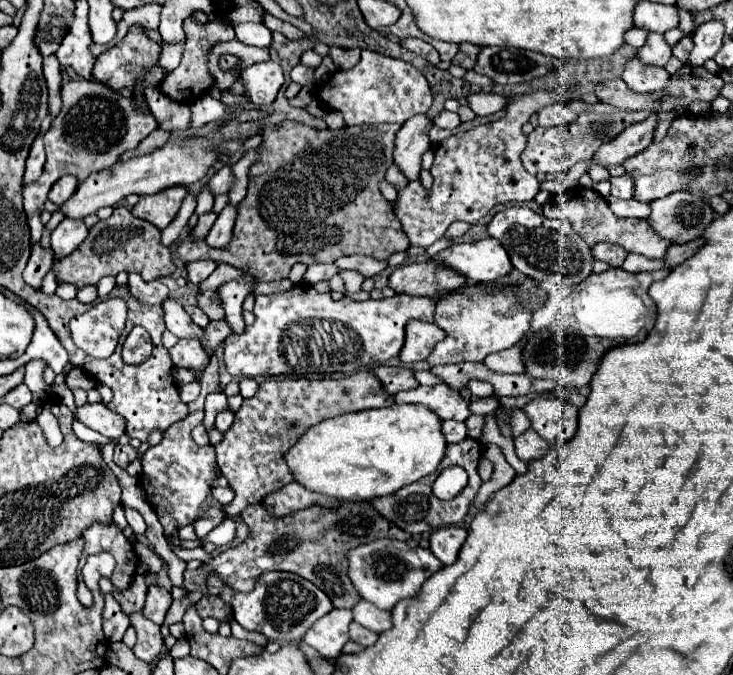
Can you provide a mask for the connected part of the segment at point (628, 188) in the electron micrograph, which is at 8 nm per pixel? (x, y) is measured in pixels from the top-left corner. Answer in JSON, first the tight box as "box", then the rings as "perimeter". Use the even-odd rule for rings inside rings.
{"box":[611,175,633,199],"perimeter":[[[631,175],[611,177],[611,195],[619,197],[619,199],[631,199],[633,197],[633,179],[631,179]]]}

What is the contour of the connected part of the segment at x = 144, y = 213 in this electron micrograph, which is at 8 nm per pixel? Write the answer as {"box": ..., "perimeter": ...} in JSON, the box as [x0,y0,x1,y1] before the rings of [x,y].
{"box":[133,187,187,229],"perimeter":[[[169,187],[155,195],[139,197],[139,203],[133,207],[133,215],[153,223],[157,229],[165,229],[181,209],[183,199],[187,197],[185,187]]]}

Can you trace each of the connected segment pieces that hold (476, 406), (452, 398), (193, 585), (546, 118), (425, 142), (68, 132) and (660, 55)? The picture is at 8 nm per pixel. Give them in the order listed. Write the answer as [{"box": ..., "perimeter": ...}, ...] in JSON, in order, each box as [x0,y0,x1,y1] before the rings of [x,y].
[{"box":[471,397,499,417],"perimeter":[[[487,397],[487,399],[479,399],[479,401],[471,403],[471,413],[473,413],[473,415],[481,415],[481,417],[485,417],[485,415],[495,413],[497,407],[499,407],[499,401],[493,399],[493,397]]]},{"box":[393,383,469,421],"perimeter":[[[445,383],[433,385],[433,387],[415,387],[407,391],[399,391],[393,395],[395,403],[421,403],[429,407],[441,421],[445,419],[457,419],[465,421],[469,413],[469,403],[453,389],[449,389]]]},{"box":[185,501,411,609],"perimeter":[[[355,501],[355,503],[341,503],[337,507],[321,507],[313,505],[301,511],[293,511],[287,517],[275,517],[269,509],[265,509],[263,503],[247,505],[241,511],[243,521],[249,525],[251,533],[249,537],[231,549],[221,551],[215,555],[209,563],[201,565],[195,571],[185,571],[185,589],[191,591],[203,591],[205,589],[205,573],[213,571],[217,573],[225,583],[229,583],[235,591],[251,591],[257,577],[265,573],[265,569],[259,569],[255,559],[265,557],[271,561],[267,571],[291,571],[305,579],[309,579],[313,585],[317,585],[325,595],[329,595],[333,607],[337,609],[351,609],[361,597],[355,593],[349,577],[347,577],[347,561],[345,555],[349,549],[359,547],[367,541],[375,541],[379,537],[397,537],[399,541],[407,541],[411,535],[403,529],[391,525],[385,517],[375,513],[373,505],[369,501]]]},{"box":[537,103,577,127],"perimeter":[[[563,103],[557,105],[547,105],[537,111],[539,125],[541,127],[557,127],[557,125],[569,125],[577,115],[571,113],[571,109]]]},{"box":[395,113,433,179],"perimeter":[[[425,113],[415,115],[403,123],[395,139],[395,161],[399,169],[407,175],[407,179],[417,179],[421,171],[421,155],[431,147],[429,129],[433,127],[433,119]]]},{"box":[23,81,155,245],"perimeter":[[[69,81],[63,85],[63,109],[53,119],[49,131],[45,133],[45,151],[47,151],[47,163],[43,169],[43,175],[23,187],[23,205],[27,215],[27,225],[31,229],[31,245],[39,243],[43,223],[39,219],[43,211],[43,203],[47,201],[47,193],[51,185],[67,175],[73,173],[83,181],[89,173],[101,171],[105,167],[111,167],[117,157],[123,151],[129,151],[137,147],[151,131],[155,131],[155,119],[149,115],[149,109],[145,107],[145,113],[135,111],[135,99],[123,99],[117,91],[91,81]]]},{"box":[637,33,671,65],"perimeter":[[[649,33],[645,45],[637,51],[639,59],[649,65],[665,65],[671,59],[671,47],[667,45],[663,33]]]}]

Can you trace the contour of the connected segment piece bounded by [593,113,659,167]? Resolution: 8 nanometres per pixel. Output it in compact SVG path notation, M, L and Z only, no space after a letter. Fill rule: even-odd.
M651 113L649 119L627 127L623 133L619 133L619 137L603 145L603 149L595 153L593 161L603 167L609 167L609 165L623 163L627 157L633 157L635 153L641 153L647 145L651 145L657 123L659 123L659 115Z

